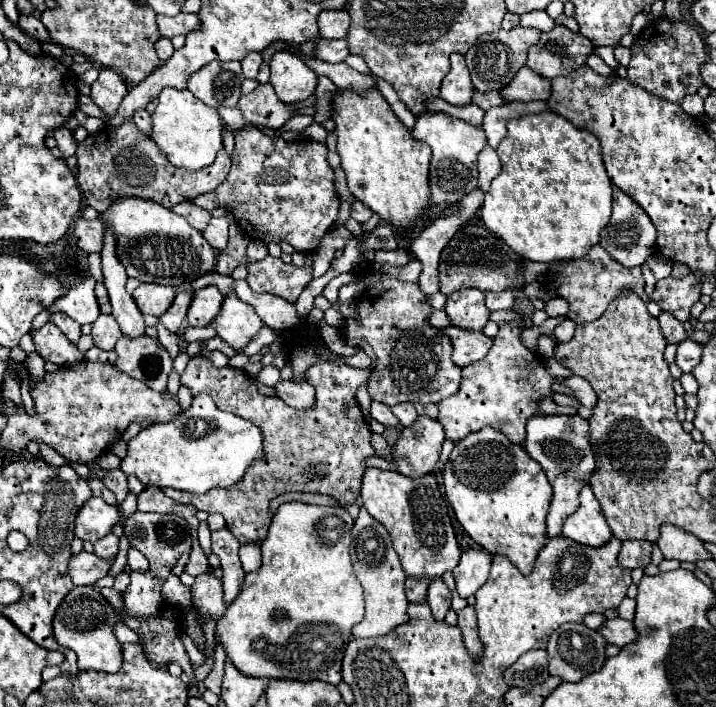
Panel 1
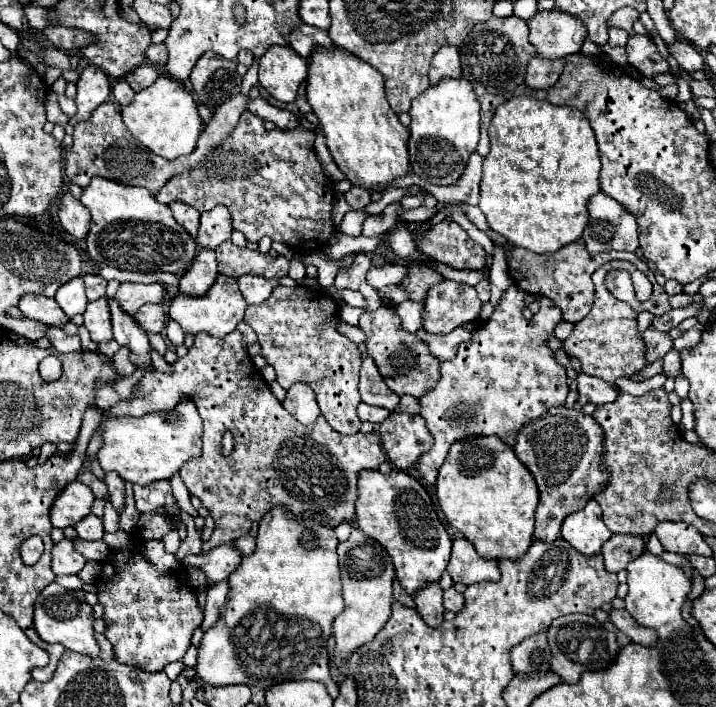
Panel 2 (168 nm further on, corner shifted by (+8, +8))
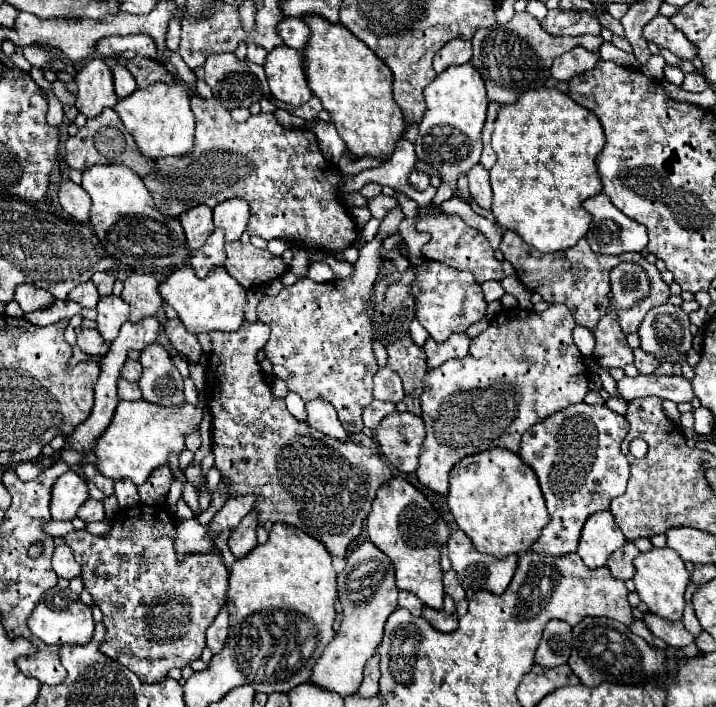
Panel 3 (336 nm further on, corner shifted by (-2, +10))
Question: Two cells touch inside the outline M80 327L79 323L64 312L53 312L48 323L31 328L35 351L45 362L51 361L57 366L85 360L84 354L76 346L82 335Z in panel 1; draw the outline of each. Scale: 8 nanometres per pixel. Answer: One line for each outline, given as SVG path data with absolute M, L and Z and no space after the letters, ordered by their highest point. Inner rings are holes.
M53 312L49 317L49 321L52 321L56 327L59 327L60 331L62 331L72 343L78 343L78 339L80 339L82 335L81 326L79 323L76 323L74 319L65 315L64 312Z
M52 321L38 328L31 328L31 336L35 351L45 362L51 361L57 366L62 366L85 360L84 354L78 350L76 344L72 343Z

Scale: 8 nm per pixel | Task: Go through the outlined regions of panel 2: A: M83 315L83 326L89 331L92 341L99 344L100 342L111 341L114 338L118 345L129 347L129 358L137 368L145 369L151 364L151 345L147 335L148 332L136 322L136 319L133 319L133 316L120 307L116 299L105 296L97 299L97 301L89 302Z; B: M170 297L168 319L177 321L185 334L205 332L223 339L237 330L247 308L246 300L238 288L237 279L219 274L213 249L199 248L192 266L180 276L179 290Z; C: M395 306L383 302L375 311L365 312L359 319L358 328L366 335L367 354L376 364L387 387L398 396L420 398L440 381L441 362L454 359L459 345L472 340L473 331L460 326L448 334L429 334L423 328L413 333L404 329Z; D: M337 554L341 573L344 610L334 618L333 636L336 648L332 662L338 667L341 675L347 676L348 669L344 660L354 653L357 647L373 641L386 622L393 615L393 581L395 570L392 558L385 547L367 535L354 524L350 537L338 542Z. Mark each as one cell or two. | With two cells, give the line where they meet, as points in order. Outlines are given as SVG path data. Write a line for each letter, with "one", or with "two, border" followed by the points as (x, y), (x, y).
A: two, border (108, 298), (110, 318), (113, 337)
B: two, border (218, 273), (208, 290), (199, 296), (190, 296), (178, 291)
C: two, border (416, 333), (427, 344), (428, 350), (440, 362)
D: one

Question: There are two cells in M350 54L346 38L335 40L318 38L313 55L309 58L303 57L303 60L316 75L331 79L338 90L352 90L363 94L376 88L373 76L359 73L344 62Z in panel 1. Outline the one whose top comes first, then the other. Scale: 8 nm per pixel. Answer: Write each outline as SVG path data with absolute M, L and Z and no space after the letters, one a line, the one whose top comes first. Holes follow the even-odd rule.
M318 38L312 56L320 59L321 62L341 63L344 62L350 54L346 38L335 40Z
M310 56L309 58L303 57L303 60L316 75L331 79L336 84L336 87L338 87L338 90L352 90L363 94L363 92L377 86L373 76L359 73L359 71L352 69L345 62L326 63L321 62L320 59L314 56Z

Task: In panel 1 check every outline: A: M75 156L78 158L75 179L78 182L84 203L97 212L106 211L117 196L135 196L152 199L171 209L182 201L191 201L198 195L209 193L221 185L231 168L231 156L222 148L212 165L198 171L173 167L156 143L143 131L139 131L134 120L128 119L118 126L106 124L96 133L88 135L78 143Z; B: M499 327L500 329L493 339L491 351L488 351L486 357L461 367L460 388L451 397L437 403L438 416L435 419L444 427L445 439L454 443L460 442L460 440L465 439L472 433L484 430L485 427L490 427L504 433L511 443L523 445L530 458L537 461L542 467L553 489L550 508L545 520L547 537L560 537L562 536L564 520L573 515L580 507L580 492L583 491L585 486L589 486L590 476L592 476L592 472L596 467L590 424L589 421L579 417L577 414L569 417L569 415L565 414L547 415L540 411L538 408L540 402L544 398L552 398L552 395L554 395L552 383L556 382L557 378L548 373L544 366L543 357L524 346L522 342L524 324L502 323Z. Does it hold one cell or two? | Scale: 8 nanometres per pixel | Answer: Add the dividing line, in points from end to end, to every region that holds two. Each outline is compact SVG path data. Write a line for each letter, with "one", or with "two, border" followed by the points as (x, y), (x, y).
A: one
B: two, border (547, 415), (534, 415), (526, 423), (526, 434), (523, 444)

